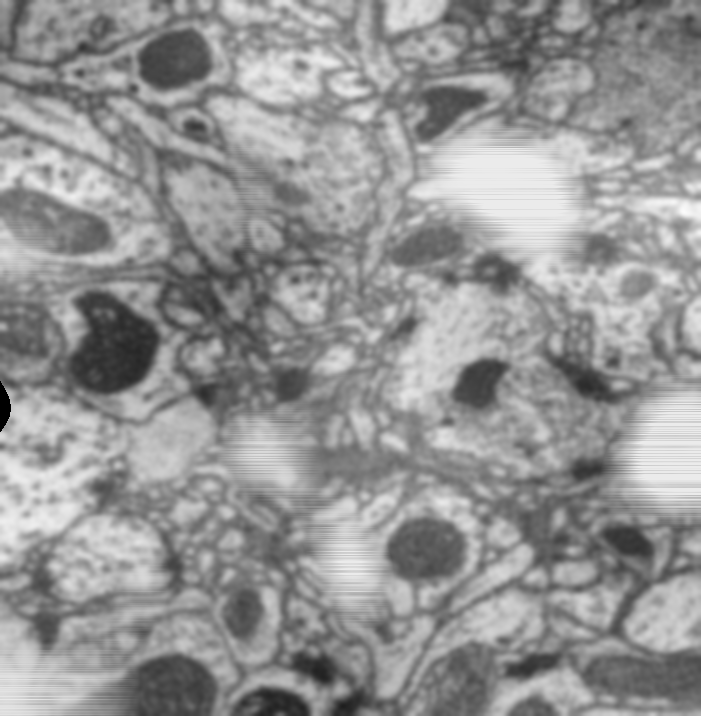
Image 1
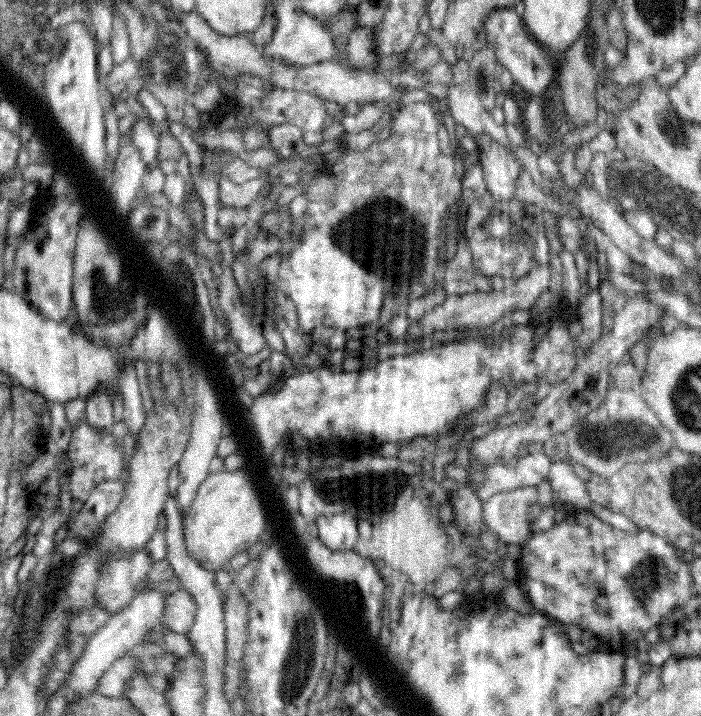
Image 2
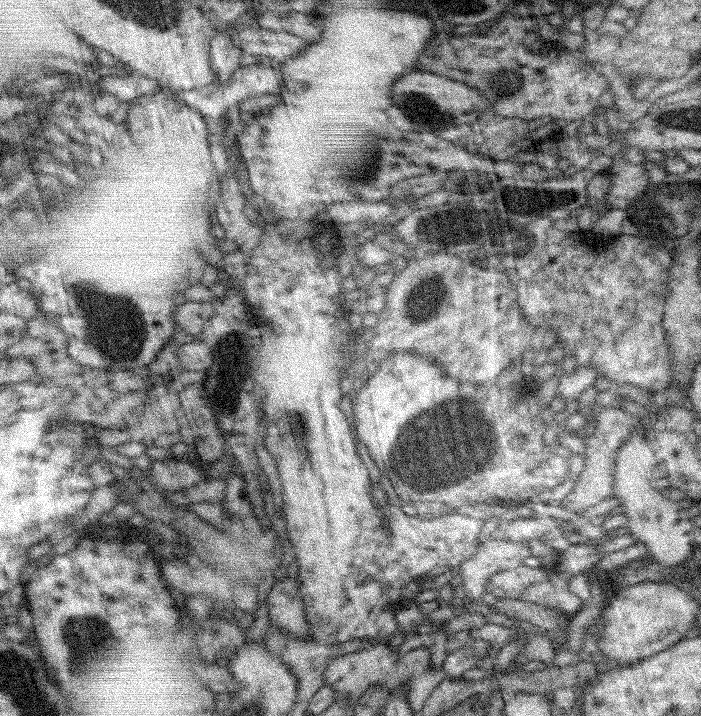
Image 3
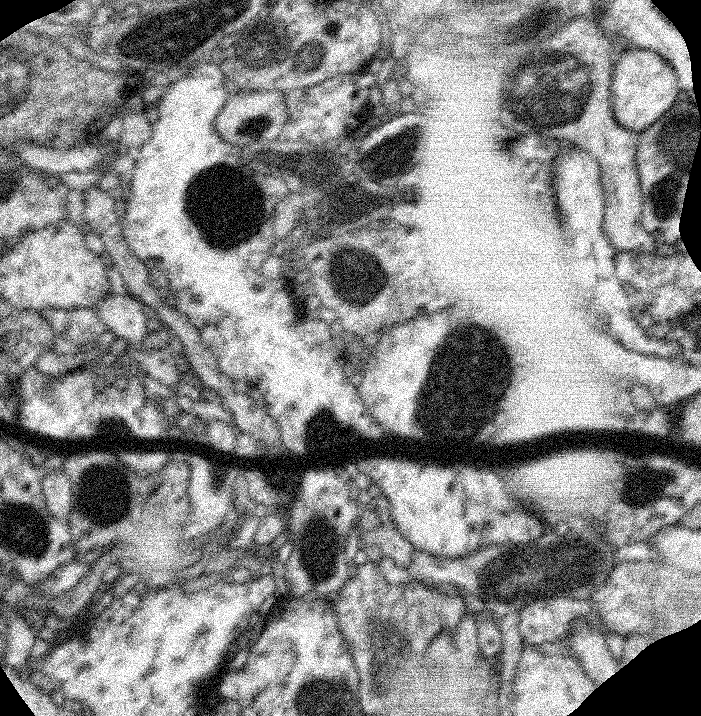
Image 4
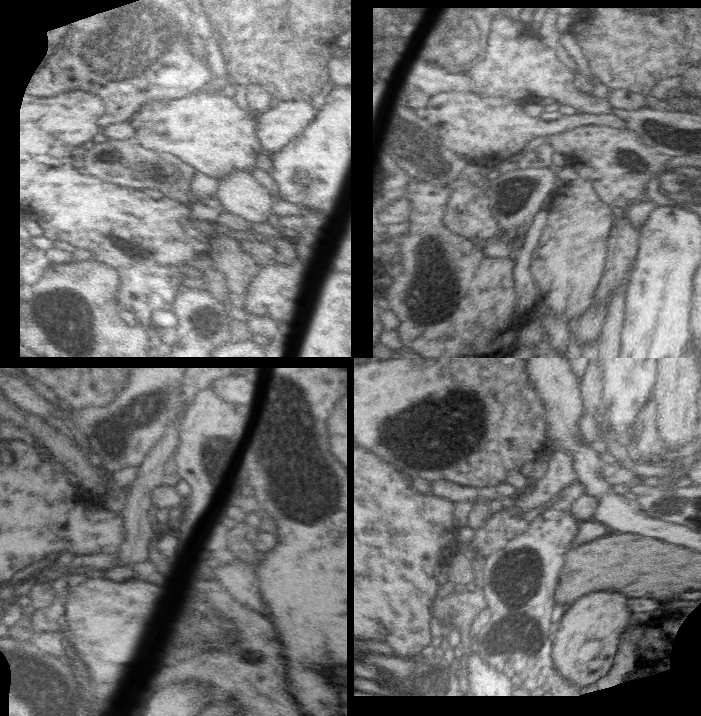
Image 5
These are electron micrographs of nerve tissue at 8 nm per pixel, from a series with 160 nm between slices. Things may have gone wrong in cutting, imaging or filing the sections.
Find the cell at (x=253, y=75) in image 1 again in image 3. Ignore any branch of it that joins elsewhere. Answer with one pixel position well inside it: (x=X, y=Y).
(x=307, y=27)

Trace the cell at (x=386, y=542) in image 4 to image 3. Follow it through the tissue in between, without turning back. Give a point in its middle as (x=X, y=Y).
(x=312, y=663)

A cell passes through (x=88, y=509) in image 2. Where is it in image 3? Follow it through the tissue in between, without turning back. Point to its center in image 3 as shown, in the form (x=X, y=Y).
(x=224, y=57)

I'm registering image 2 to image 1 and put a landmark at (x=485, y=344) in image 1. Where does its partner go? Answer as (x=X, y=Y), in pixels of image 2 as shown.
(x=300, y=235)

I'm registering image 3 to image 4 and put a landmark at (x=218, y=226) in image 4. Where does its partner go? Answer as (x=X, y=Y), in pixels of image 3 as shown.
(x=329, y=175)

